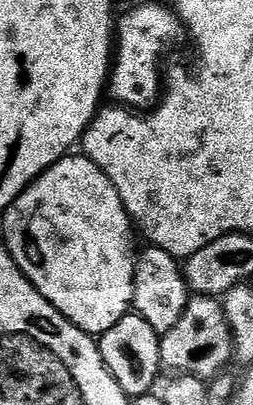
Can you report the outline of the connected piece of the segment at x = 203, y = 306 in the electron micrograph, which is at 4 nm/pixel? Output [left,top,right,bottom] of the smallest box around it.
[160,296,234,380]

